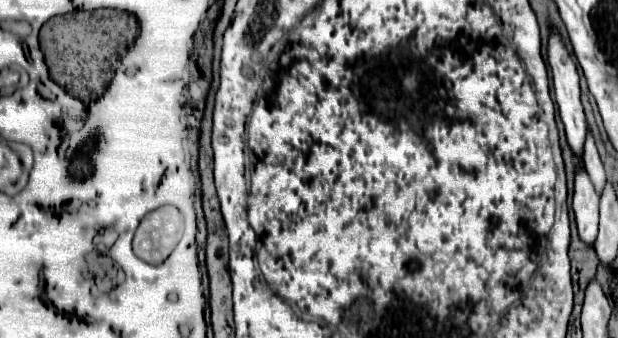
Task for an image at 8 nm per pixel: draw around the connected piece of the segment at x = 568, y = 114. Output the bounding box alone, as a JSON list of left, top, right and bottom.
[549,32,587,158]

